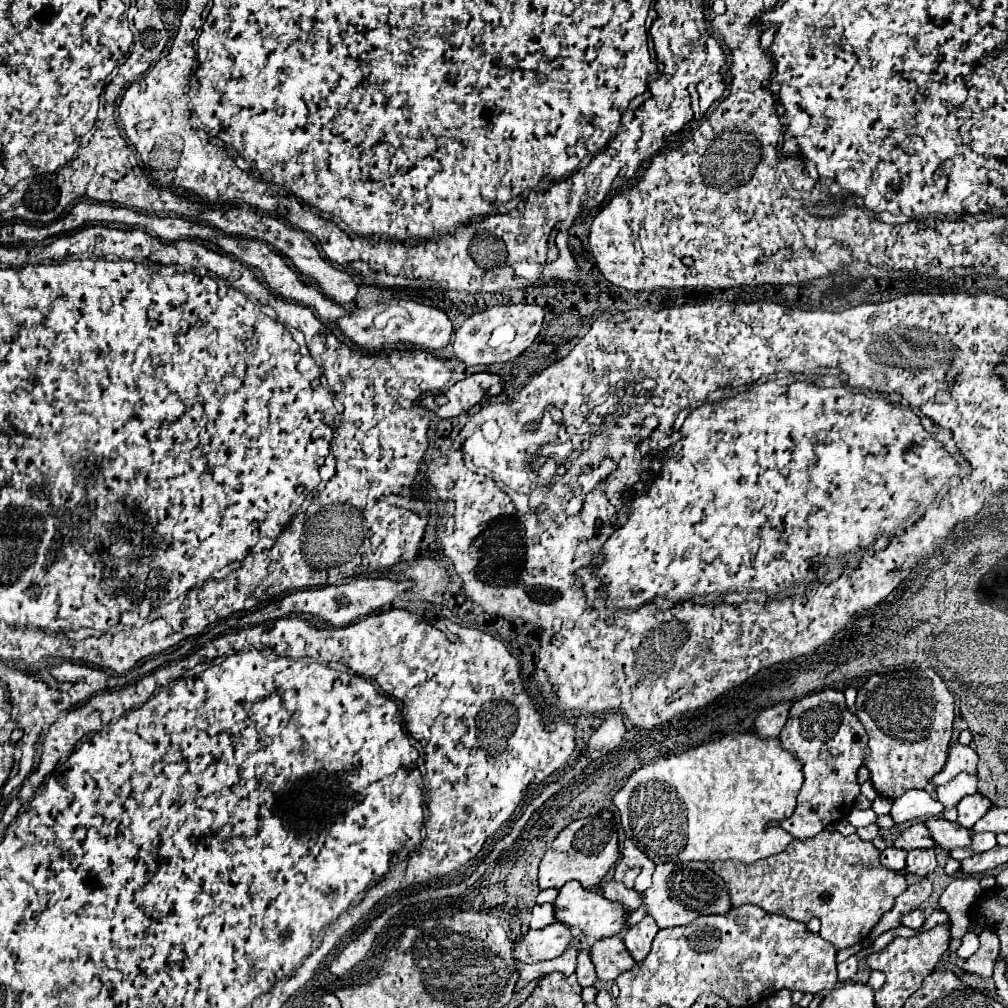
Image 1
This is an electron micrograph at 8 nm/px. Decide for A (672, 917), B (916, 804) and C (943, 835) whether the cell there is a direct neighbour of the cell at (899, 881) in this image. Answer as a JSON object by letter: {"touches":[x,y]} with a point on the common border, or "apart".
{"A":{"touches":[723,882]},"B":"apart","C":"apart"}

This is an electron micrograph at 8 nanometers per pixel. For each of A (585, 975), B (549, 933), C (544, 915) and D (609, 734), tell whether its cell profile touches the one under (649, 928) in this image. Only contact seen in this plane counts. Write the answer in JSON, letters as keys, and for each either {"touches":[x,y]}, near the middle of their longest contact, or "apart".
{"A":"apart","B":"apart","C":"apart","D":"apart"}

